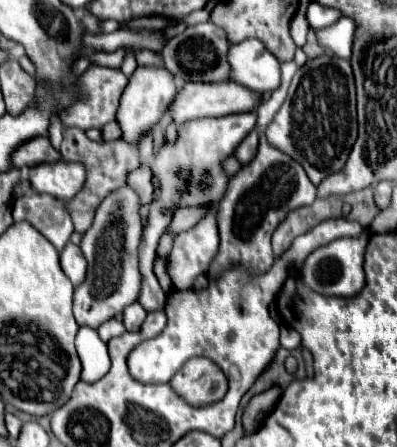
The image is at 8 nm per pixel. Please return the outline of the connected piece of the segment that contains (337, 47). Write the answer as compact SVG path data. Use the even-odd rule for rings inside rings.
M342 17L338 23L316 31L316 35L324 49L332 51L342 59L350 59L350 51L354 43L354 27L356 23L350 17Z

